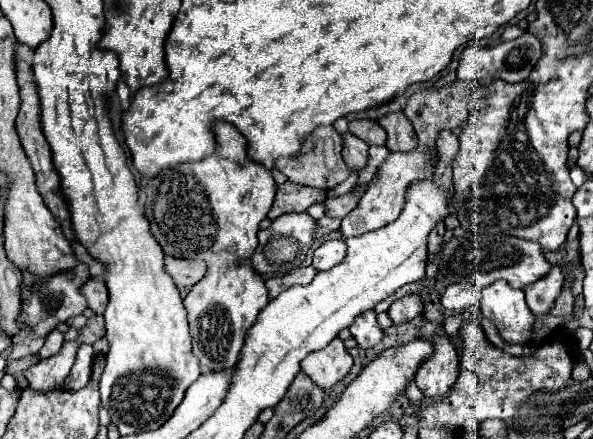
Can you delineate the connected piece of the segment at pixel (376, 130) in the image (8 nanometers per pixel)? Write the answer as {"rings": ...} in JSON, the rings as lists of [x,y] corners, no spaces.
{"rings":[[[354,120],[350,122],[350,132],[364,140],[368,146],[386,144],[386,132],[376,120]]]}

